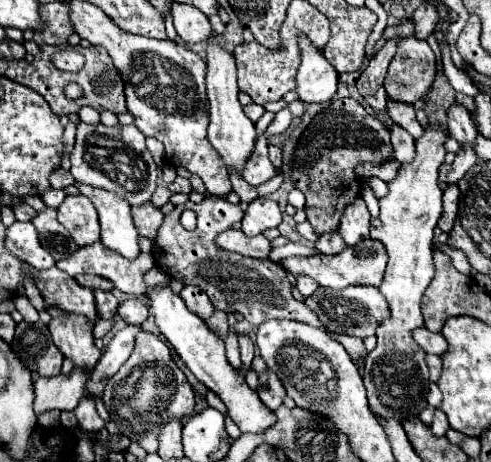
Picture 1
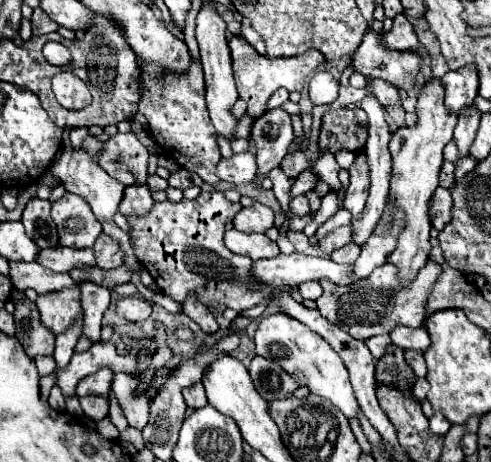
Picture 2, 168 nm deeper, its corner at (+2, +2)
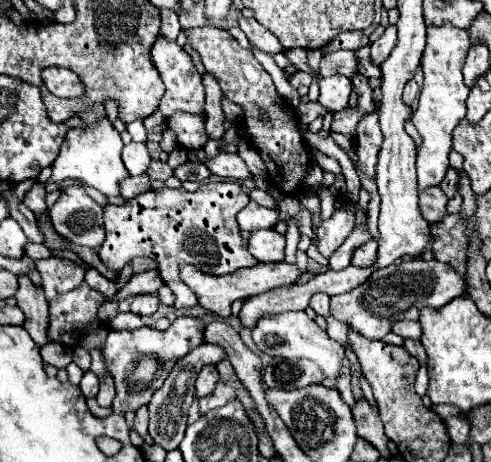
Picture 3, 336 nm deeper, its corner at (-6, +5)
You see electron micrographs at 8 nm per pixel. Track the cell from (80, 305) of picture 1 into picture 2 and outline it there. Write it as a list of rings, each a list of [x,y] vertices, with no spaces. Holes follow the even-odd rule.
[[[10,262],[10,278],[18,290],[32,288],[38,294],[60,292],[64,288],[76,286],[68,274],[56,274],[38,262]]]

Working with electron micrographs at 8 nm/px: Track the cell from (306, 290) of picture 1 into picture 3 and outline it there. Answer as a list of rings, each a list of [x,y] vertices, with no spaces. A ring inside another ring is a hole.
[[[316,293],[316,295],[312,295],[312,299],[310,299],[310,307],[316,311],[316,315],[320,315],[320,317],[330,317],[332,313],[330,313],[330,297],[328,295],[324,295],[324,293]]]

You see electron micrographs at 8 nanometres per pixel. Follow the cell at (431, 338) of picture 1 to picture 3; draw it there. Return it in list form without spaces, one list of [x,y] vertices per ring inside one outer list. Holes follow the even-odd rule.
[[[396,321],[392,323],[392,331],[400,337],[410,337],[410,339],[420,339],[422,335],[422,329],[420,329],[420,323],[418,321]]]

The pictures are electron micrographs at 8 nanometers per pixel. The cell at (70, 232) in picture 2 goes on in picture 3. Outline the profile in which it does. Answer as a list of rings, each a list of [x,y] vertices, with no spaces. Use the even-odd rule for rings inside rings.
[[[70,185],[66,189],[60,191],[60,199],[54,203],[54,207],[48,211],[54,229],[58,231],[58,235],[62,235],[64,239],[76,243],[76,245],[84,245],[84,247],[92,247],[98,249],[104,243],[104,223],[102,223],[102,207],[88,197],[88,193],[84,191],[84,187],[80,185]]]

